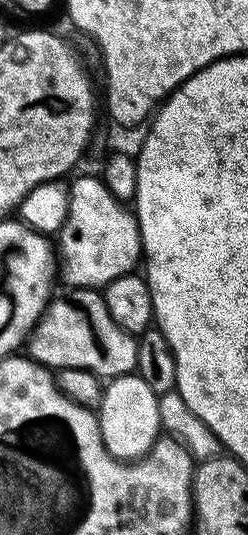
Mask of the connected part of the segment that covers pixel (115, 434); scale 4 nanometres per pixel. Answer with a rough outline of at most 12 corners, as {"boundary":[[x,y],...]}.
{"boundary":[[138,374],[107,381],[98,419],[121,462],[162,432],[158,394]]}

